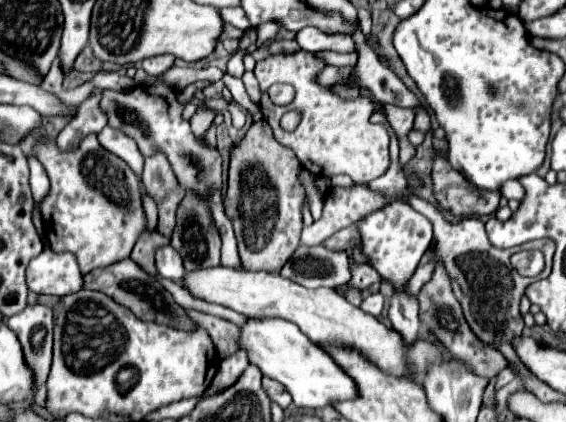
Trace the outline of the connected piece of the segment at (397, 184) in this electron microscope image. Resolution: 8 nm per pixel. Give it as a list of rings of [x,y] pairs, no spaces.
[[[388,128],[390,134],[392,134],[392,144],[390,144],[390,166],[388,166],[388,172],[382,174],[382,178],[376,178],[372,180],[368,186],[374,190],[380,190],[380,192],[386,192],[386,194],[394,194],[394,192],[404,192],[406,190],[406,180],[404,180],[404,170],[398,162],[398,142],[396,142],[396,136],[392,132],[392,128]]]

